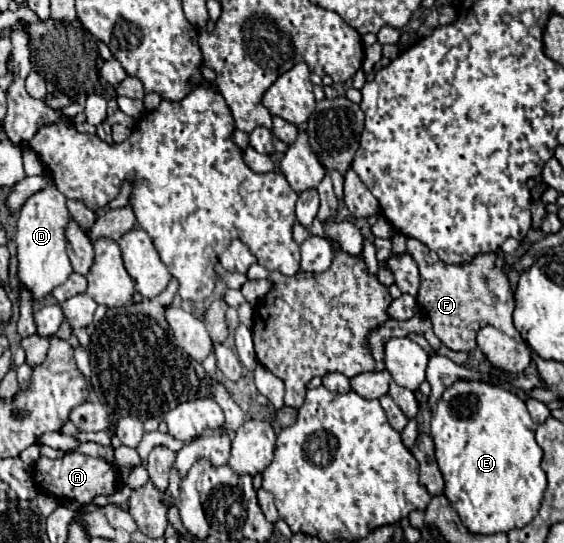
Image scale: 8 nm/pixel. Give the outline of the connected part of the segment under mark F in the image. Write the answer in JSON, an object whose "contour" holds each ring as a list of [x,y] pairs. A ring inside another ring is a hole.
{"contour":[[[408,238],[408,252],[414,256],[420,268],[418,306],[422,314],[432,322],[434,334],[450,348],[466,354],[474,352],[476,332],[482,326],[494,326],[518,342],[524,342],[520,332],[512,324],[514,292],[510,302],[510,280],[506,260],[500,252],[480,252],[470,262],[444,264],[436,252],[430,252],[422,242]]]}

